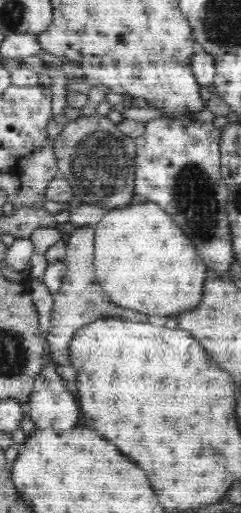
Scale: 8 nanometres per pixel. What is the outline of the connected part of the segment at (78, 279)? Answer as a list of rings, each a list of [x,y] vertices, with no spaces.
[[[82,226],[70,235],[63,261],[66,262],[68,271],[65,273],[60,289],[53,293],[53,308],[50,312],[51,320],[48,330],[48,342],[51,347],[51,361],[56,365],[68,365],[70,361],[70,341],[74,333],[100,319],[100,317],[116,317],[128,321],[148,321],[150,317],[138,311],[132,311],[116,305],[108,294],[102,289],[95,274],[92,255],[94,255],[95,228]]]

